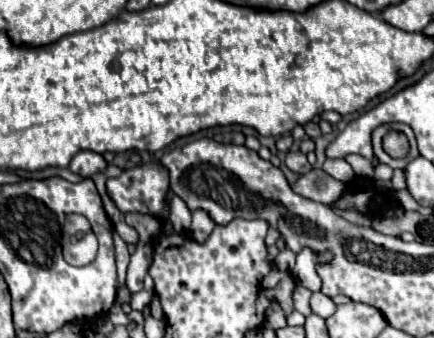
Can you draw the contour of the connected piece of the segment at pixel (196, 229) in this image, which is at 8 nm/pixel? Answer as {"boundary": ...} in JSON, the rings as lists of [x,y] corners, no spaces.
{"boundary":[[[202,209],[194,211],[192,215],[192,225],[190,225],[190,233],[196,241],[204,241],[214,229],[214,221],[212,217],[208,217],[208,213],[204,213]]]}

